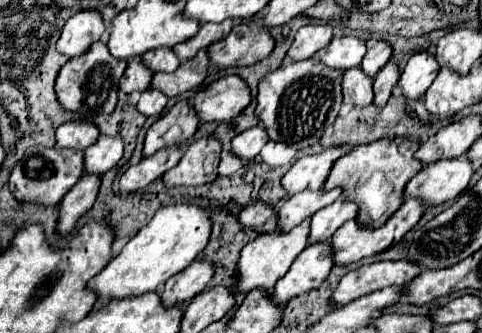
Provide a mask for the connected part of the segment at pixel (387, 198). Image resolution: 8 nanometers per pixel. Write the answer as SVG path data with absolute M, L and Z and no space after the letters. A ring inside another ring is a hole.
M384 137L368 145L358 145L334 163L322 191L342 187L342 195L354 199L360 207L358 221L372 227L380 227L388 221L388 217L392 217L400 209L408 179L412 179L412 175L416 175L416 171L420 171L422 167L422 163L414 157L420 143L422 141L414 137Z

